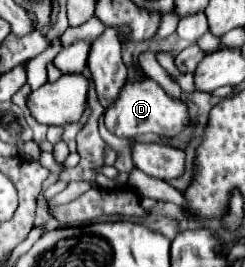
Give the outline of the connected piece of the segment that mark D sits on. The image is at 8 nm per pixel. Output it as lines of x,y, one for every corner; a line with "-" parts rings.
151,79
131,81
123,85
117,99
105,111
105,127
117,137
127,137
127,139
135,139
137,135
145,133
159,133
171,137
177,131
181,131
187,125
187,121
189,121
187,105
183,101
169,99
165,91

